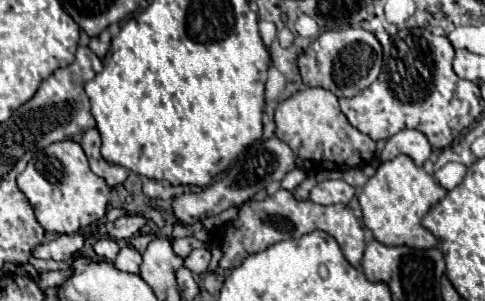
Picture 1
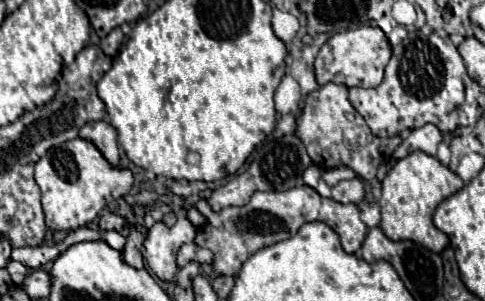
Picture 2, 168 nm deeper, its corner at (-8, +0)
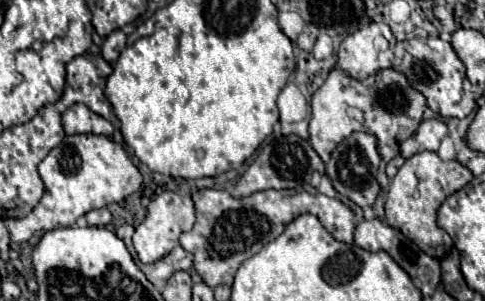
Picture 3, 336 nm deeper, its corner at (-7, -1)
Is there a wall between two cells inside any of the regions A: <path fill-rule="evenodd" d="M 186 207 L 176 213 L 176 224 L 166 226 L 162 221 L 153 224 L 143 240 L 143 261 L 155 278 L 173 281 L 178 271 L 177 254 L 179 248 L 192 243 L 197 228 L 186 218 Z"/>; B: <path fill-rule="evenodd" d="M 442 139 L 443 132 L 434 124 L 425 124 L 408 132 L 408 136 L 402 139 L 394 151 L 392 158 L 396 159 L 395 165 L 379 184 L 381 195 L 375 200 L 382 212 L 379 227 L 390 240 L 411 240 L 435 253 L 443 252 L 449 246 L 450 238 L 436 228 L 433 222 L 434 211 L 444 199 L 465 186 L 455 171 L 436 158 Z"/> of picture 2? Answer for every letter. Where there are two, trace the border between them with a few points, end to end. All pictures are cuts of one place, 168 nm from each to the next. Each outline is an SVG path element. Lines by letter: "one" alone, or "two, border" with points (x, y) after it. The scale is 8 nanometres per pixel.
A: one
B: two, border (435, 157), (415, 149), (396, 160)

